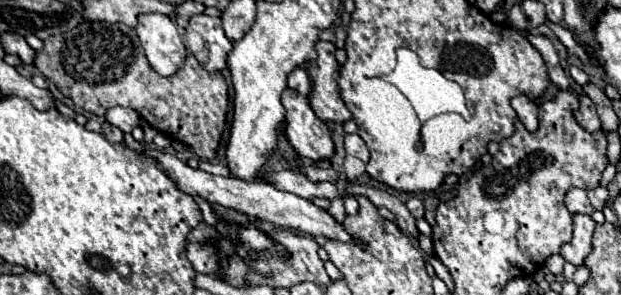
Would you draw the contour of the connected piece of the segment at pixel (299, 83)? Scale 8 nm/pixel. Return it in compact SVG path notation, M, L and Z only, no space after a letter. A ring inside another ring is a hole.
M301 67L293 69L293 71L289 73L287 81L289 81L289 87L291 87L291 89L295 89L295 91L299 91L299 93L303 93L303 95L309 95L311 81L309 81L309 75L305 73L305 69L301 69Z

